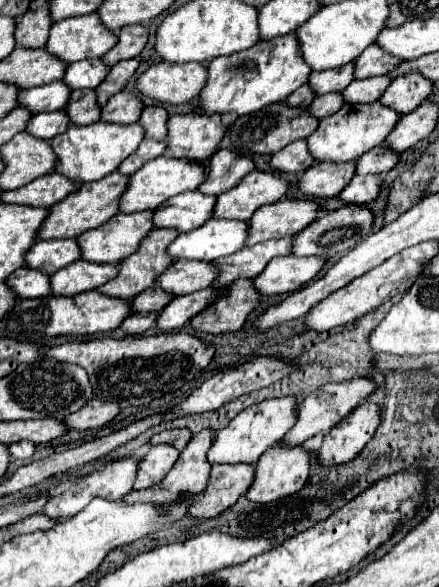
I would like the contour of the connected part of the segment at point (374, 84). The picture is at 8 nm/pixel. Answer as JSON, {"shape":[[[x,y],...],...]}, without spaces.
{"shape":[[[373,76],[373,78],[365,78],[365,80],[353,80],[347,90],[341,92],[343,100],[347,104],[367,104],[367,102],[375,102],[379,100],[379,94],[383,94],[383,90],[389,86],[391,78],[387,76]]]}

